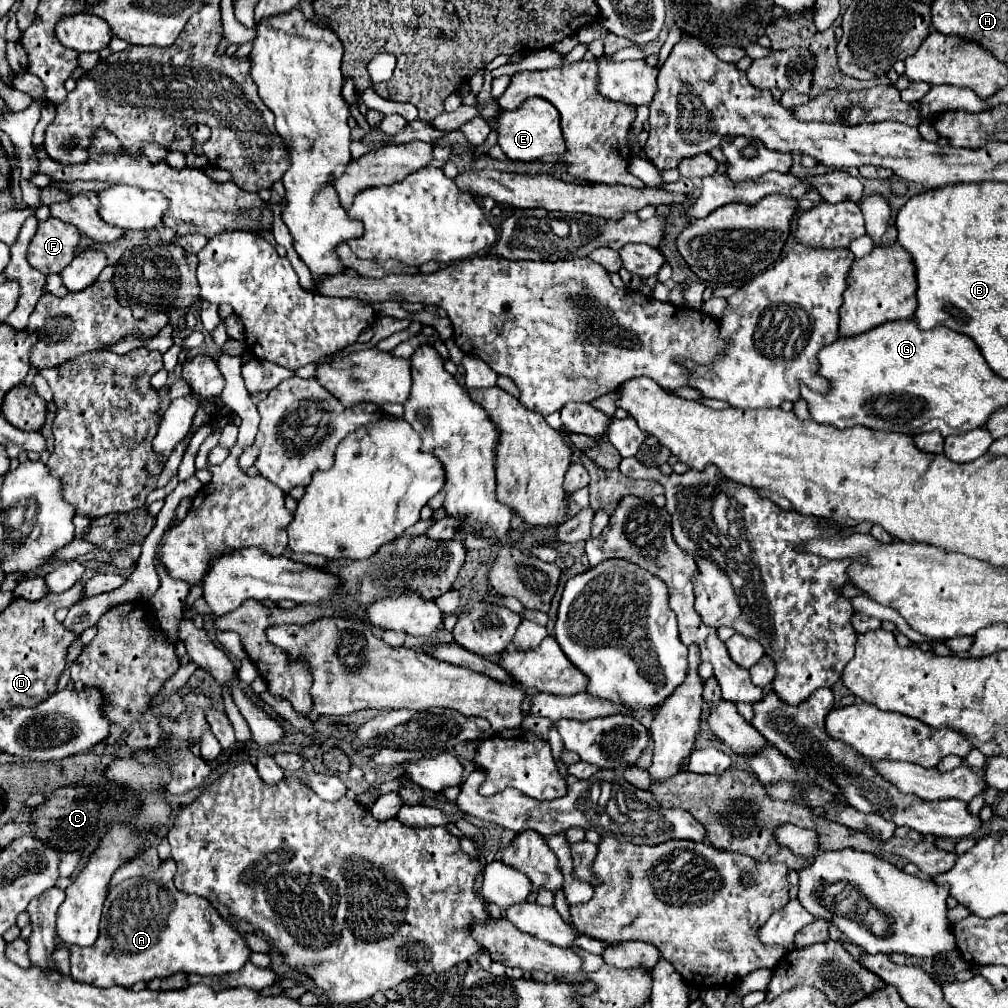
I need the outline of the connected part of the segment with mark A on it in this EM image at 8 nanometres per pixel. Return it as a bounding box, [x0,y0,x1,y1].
[67,859,251,987]

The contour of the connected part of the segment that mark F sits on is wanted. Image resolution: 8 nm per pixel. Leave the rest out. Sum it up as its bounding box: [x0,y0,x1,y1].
[27,217,81,275]

